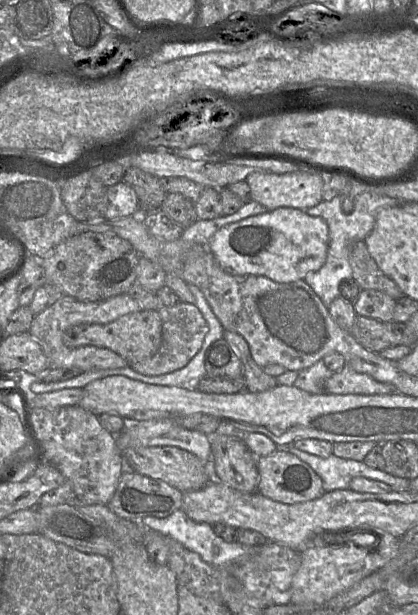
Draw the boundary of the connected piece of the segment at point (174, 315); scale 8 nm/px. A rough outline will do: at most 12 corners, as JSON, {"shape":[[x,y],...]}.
{"shape":[[195,304],[160,306],[162,342],[129,363],[156,376],[185,367],[209,326]]}

